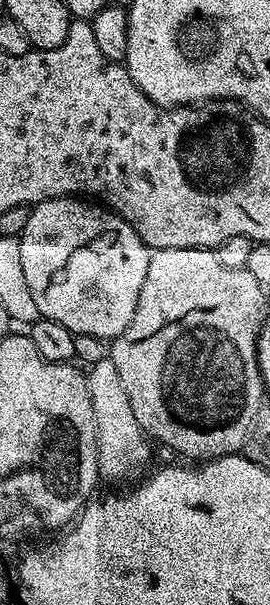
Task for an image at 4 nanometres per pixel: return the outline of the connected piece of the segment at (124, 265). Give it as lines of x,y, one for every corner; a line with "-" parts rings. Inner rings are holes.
62,197
60,199
44,199
42,203
36,204
30,210
27,225
22,229
19,236
21,241
19,258
23,260
23,277
27,277
27,289
31,289
31,297
35,301
40,318
59,321
59,325
63,325
63,329
67,329
75,337
86,335
102,341
112,341
119,338
129,328
135,317
135,309
139,305
139,289
143,289
143,281
147,278
151,248
139,237
139,233
135,233
135,229
131,229
131,225
119,218
115,212
106,209
104,206
85,202
89,201
82,201
77,197

